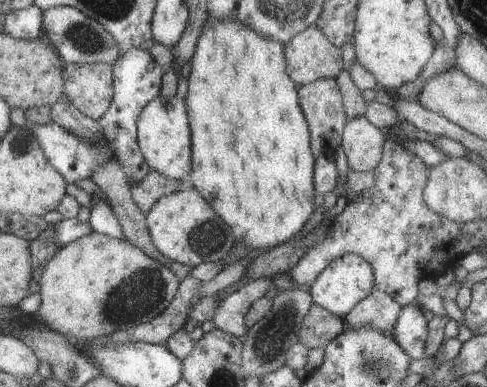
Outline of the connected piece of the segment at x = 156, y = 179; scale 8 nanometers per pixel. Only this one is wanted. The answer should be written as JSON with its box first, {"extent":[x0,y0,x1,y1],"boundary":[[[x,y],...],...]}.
{"extent":[130,170,188,214],"boundary":[[[151,170],[140,182],[132,182],[130,192],[134,202],[148,214],[157,200],[163,196],[183,191],[188,182],[171,179],[158,171]]]}

